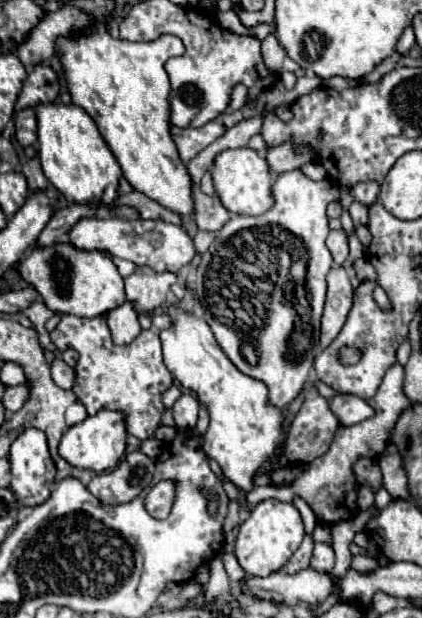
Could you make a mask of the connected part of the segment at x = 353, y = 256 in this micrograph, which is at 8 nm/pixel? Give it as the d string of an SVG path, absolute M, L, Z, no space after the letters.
M350 233L350 235L348 235L348 243L350 243L350 255L348 255L348 259L346 259L346 263L342 265L344 269L352 269L352 265L354 265L354 261L362 257L362 243L358 241L358 237L356 237L356 233Z

